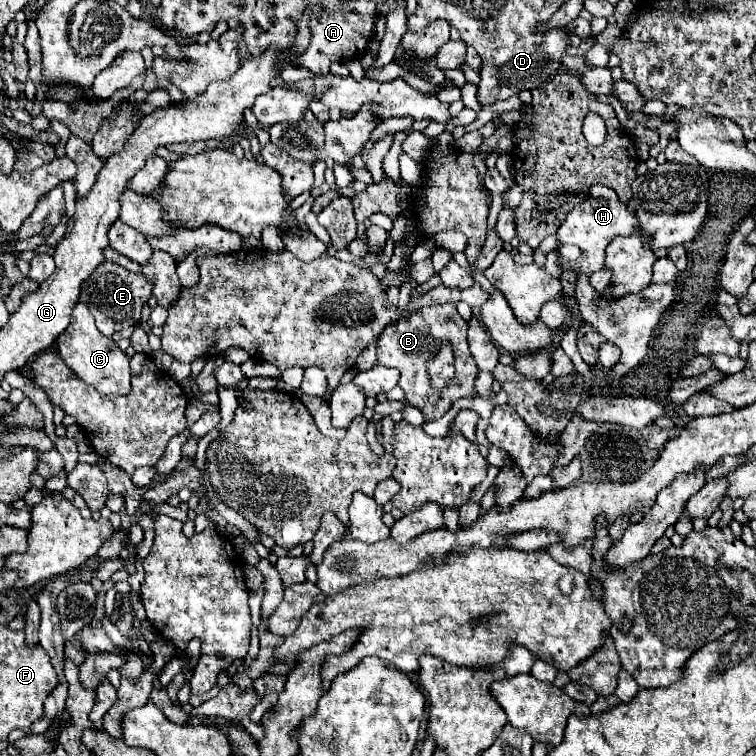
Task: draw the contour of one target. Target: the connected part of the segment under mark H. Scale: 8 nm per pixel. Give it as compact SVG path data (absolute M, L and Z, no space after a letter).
M593 185L591 187L591 193L587 199L583 199L579 205L575 205L567 219L557 227L557 247L555 251L561 247L561 245L577 245L581 249L581 257L577 261L565 261L563 257L557 257L557 265L563 269L563 271L575 271L575 273L581 273L581 275L591 275L595 271L599 271L603 267L603 261L605 261L605 247L609 245L609 241L617 235L631 235L637 231L637 217L631 209L627 209L627 205L623 205L617 197L617 193L613 189L607 189L605 185Z

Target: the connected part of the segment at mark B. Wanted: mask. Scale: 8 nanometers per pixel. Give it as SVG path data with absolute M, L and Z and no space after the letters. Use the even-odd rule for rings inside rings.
M427 305L425 309L419 309L413 313L413 317L405 321L395 321L387 325L377 341L377 361L385 367L395 367L399 369L399 387L405 391L407 403L415 405L422 413L425 413L428 421L440 419L450 409L453 403L461 397L471 397L475 387L473 381L479 373L473 355L469 353L467 345L467 321L457 313L455 305ZM441 341L449 341L453 345L455 353L455 369L457 375L454 376L448 387L441 391L433 389L429 385L429 375L425 373L425 361L429 359L429 353L441 345Z

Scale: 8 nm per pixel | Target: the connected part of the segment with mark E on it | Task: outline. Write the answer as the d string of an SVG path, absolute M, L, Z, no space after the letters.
M101 263L99 269L95 269L87 279L85 285L81 285L81 297L79 301L85 303L89 307L89 311L93 313L95 321L97 321L97 329L111 337L135 323L139 323L141 319L141 309L147 303L147 299L151 297L151 287L153 283L145 279L143 273L131 273L115 263Z

